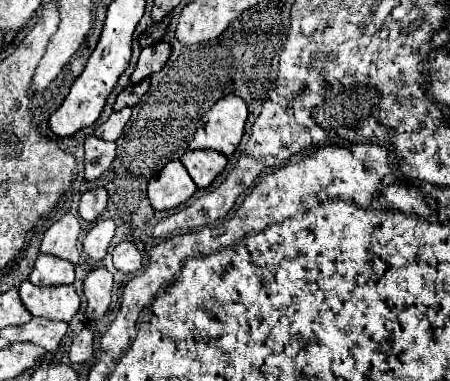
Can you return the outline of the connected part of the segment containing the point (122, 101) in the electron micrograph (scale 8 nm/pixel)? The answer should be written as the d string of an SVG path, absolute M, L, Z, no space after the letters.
M144 79L142 83L128 85L124 91L120 91L120 95L116 97L116 103L114 103L114 111L120 111L124 107L134 107L140 101L140 97L148 91L148 85L150 85L150 81Z

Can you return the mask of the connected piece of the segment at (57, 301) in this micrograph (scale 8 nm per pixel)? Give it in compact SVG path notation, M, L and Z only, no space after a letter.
M24 281L20 285L20 299L34 317L56 321L70 321L80 307L80 297L76 295L72 285L44 287Z

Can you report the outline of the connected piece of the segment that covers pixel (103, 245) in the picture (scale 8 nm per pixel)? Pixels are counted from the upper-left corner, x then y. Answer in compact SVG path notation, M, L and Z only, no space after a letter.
M100 219L96 221L96 225L86 233L84 237L84 251L94 259L94 261L102 261L106 257L108 245L114 237L114 221L110 219Z

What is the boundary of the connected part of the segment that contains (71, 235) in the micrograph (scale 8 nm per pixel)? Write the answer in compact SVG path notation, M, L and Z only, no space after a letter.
M66 213L60 221L48 227L44 233L40 253L62 257L70 263L78 263L78 235L80 235L80 221L72 213Z

